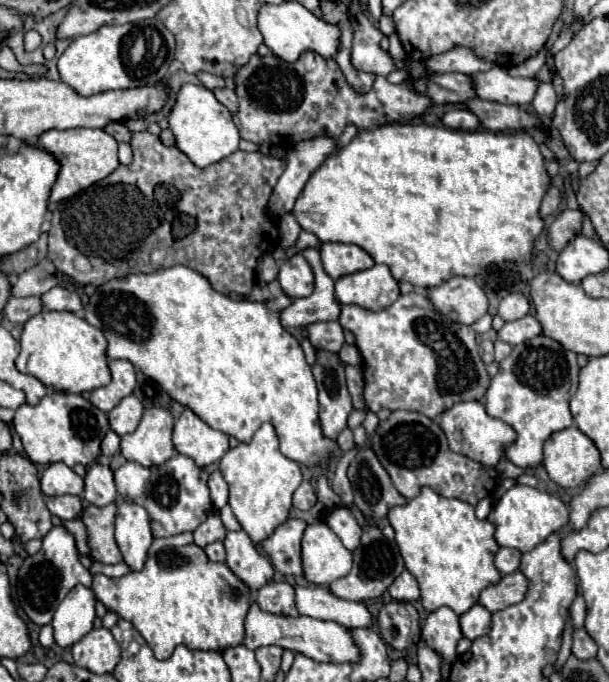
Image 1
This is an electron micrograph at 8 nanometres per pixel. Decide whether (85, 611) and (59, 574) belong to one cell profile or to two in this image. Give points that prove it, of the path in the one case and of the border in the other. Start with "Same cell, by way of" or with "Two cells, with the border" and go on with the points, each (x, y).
Two cells, with the border (51, 624), (59, 603), (63, 601), (75, 585), (83, 584), (92, 588)

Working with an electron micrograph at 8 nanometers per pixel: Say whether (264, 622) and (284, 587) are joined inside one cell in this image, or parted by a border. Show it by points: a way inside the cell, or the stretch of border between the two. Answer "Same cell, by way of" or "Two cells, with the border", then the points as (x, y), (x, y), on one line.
Two cells, with the border (254, 598), (263, 611), (268, 611), (275, 615), (300, 616)

